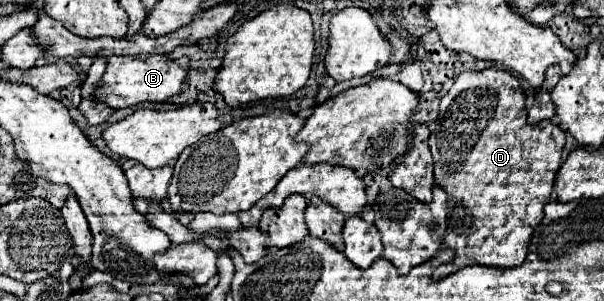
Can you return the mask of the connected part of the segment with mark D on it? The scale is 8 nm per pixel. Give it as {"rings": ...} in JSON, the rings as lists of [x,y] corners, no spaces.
{"rings":[[[486,68],[482,72],[464,72],[456,78],[450,92],[440,102],[440,116],[430,134],[432,154],[440,154],[434,164],[436,184],[448,194],[448,228],[444,232],[444,246],[454,250],[454,258],[434,270],[432,280],[442,280],[464,266],[520,266],[528,254],[530,236],[544,218],[544,206],[550,202],[554,178],[560,168],[562,148],[566,142],[564,130],[550,120],[528,124],[526,98],[520,82],[500,68]]]}

